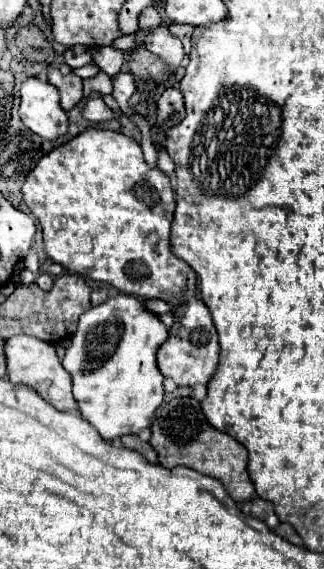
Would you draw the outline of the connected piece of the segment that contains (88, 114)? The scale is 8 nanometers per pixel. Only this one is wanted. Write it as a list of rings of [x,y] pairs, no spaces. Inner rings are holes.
[[[92,97],[84,106],[84,118],[92,122],[106,122],[112,118],[112,110],[105,104],[102,97]]]

